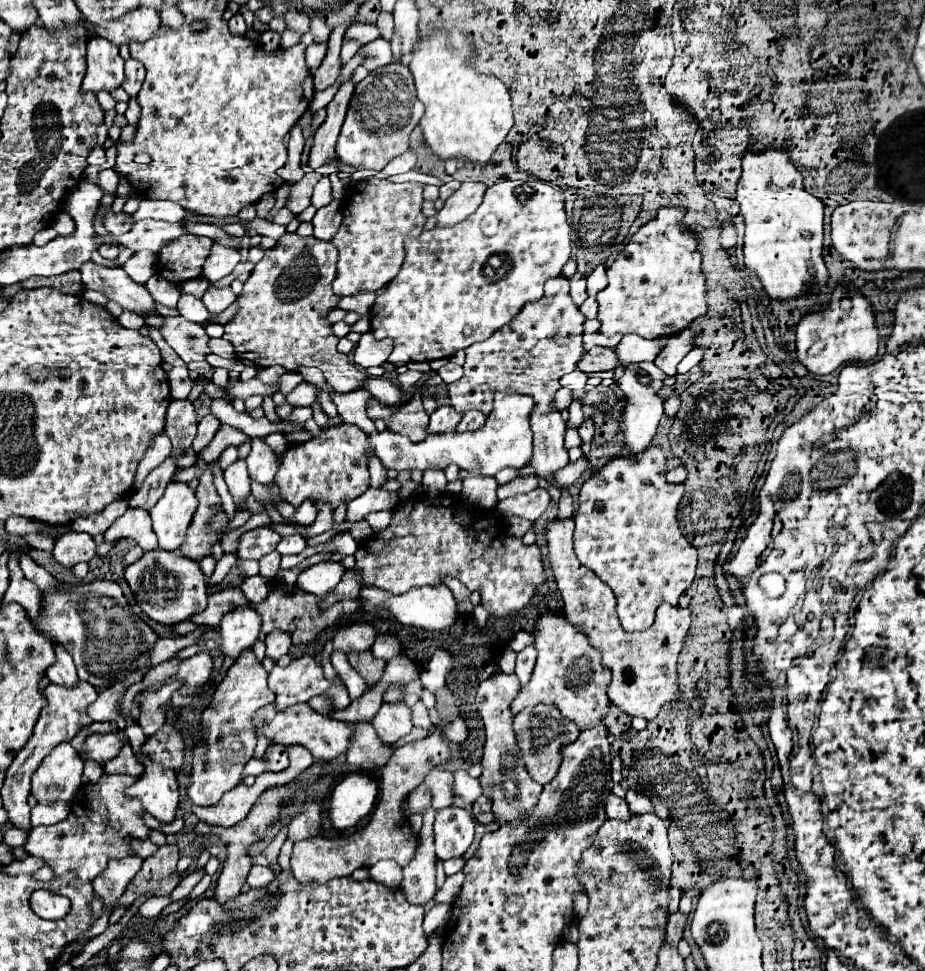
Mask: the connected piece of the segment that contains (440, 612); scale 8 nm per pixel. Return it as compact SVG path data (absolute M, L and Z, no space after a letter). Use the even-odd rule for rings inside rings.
M446 584L420 586L392 596L382 604L398 622L424 628L424 630L444 630L456 622L458 608L456 600Z

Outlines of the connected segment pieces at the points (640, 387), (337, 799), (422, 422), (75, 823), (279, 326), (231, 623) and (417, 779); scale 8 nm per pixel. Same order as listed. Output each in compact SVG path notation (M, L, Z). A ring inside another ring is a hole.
M636 362L636 364L626 364L624 366L624 374L618 378L618 386L626 396L626 410L624 410L624 420L622 420L622 432L626 438L626 448L630 450L632 456L638 456L640 452L644 452L652 440L652 436L656 434L656 426L662 418L662 400L658 398L658 390L662 386L662 378L664 372L654 364L654 362ZM640 376L650 376L650 382L644 384L640 380Z
M348 774L330 798L330 820L338 830L356 826L370 814L378 796L378 784L366 774Z
M420 392L408 404L404 404L400 408L384 408L382 404L376 404L374 398L370 398L368 416L372 420L382 418L392 432L404 434L412 442L422 442L426 438L426 434L428 434L426 428L428 428L430 416L422 408Z
M102 774L94 784L82 784L76 796L70 800L70 814L66 820L54 826L36 826L30 830L24 850L34 856L42 858L48 868L52 868L54 876L60 878L66 872L76 872L80 880L92 882L106 864L114 858L134 856L130 842L132 840L146 840L152 832L144 824L144 806L140 800L126 796L126 788L134 784L138 778L128 774Z
M284 234L274 248L266 250L264 258L254 266L250 278L244 282L244 290L238 296L236 314L224 326L226 332L222 338L234 346L236 358L248 360L258 368L282 366L288 372L296 372L300 366L314 366L322 370L324 380L334 392L346 394L352 390L360 390L370 376L364 368L358 368L356 364L348 362L348 354L336 350L338 338L334 336L332 324L328 322L328 312L338 308L340 302L340 296L332 292L332 280L336 278L336 260L338 256L336 248L332 248L332 242L316 240L314 236L302 238L298 234ZM292 294L298 294L302 298L290 300Z
M240 606L228 612L220 622L220 636L222 636L222 652L224 656L238 658L242 650L250 648L260 632L260 614L250 606Z
M432 732L428 738L406 744L402 748L396 748L388 764L382 768L380 778L380 802L372 814L372 820L356 830L350 836L342 838L310 838L294 844L292 852L292 874L300 884L326 884L332 878L350 876L356 868L362 866L374 866L378 860L390 858L396 860L400 866L408 866L410 860L416 854L418 848L418 834L412 830L408 818L402 814L400 806L402 800L408 798L408 794L420 786L428 772L432 772L436 766L446 764L452 758L450 744L442 738L440 732Z

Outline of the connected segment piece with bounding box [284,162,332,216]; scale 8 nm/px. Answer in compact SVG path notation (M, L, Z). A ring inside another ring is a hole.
M332 162L326 164L326 166L322 166L322 168L318 168L318 170L310 170L310 172L306 172L304 178L302 178L300 182L292 184L290 194L288 194L288 198L286 198L286 204L284 204L292 214L298 216L304 208L310 206L312 188L314 188L314 184L322 178L324 172L332 172Z

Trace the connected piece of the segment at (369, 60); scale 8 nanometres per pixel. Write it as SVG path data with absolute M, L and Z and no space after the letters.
M378 38L370 44L364 44L360 48L360 52L366 54L366 60L364 60L364 66L368 70L376 70L380 66L386 66L392 62L392 50L390 50L390 42L384 40L384 38Z

